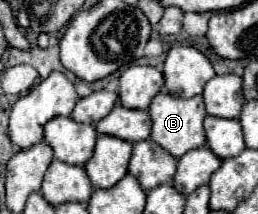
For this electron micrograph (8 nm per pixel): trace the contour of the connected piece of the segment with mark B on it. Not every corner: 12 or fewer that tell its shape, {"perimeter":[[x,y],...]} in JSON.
{"perimeter":[[202,95],[152,99],[150,139],[178,159],[206,145]]}

